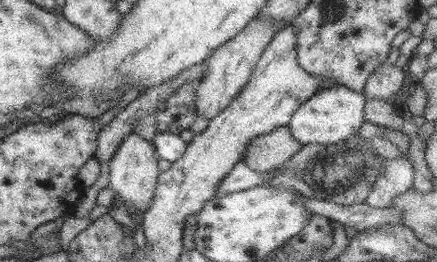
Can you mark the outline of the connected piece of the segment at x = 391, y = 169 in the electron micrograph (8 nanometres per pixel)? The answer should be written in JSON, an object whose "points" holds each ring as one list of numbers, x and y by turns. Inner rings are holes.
{"points":[[406,156,385,160,374,186,364,201,373,207,391,207,397,194,411,190,414,184,414,167]]}

